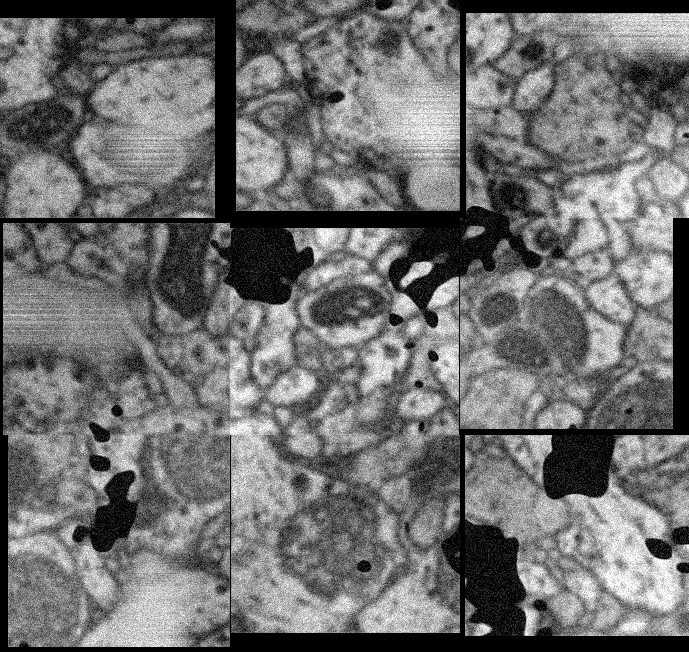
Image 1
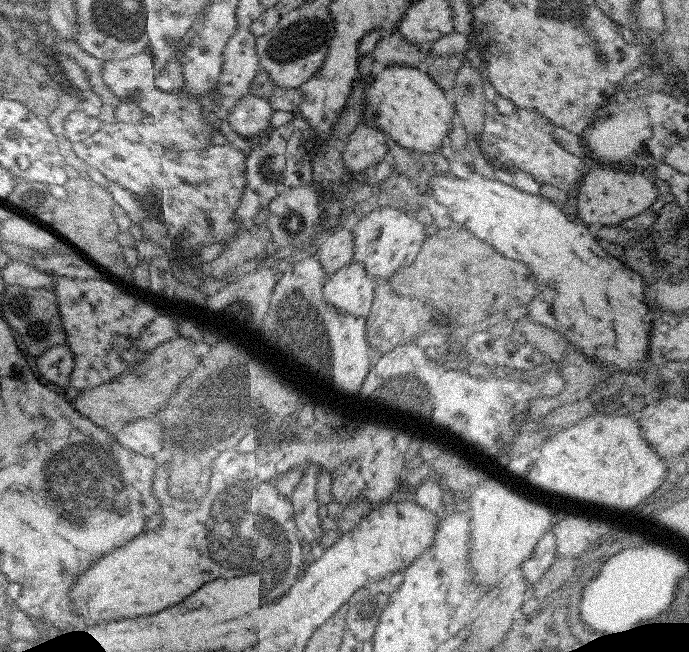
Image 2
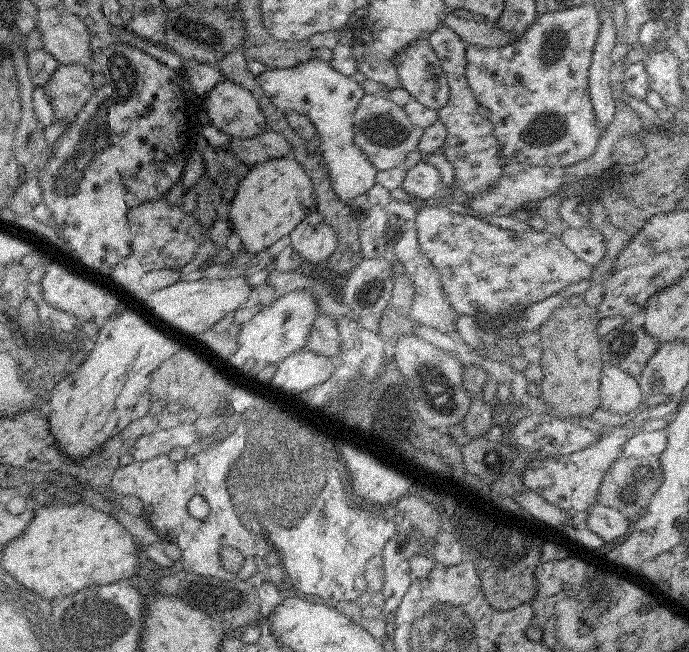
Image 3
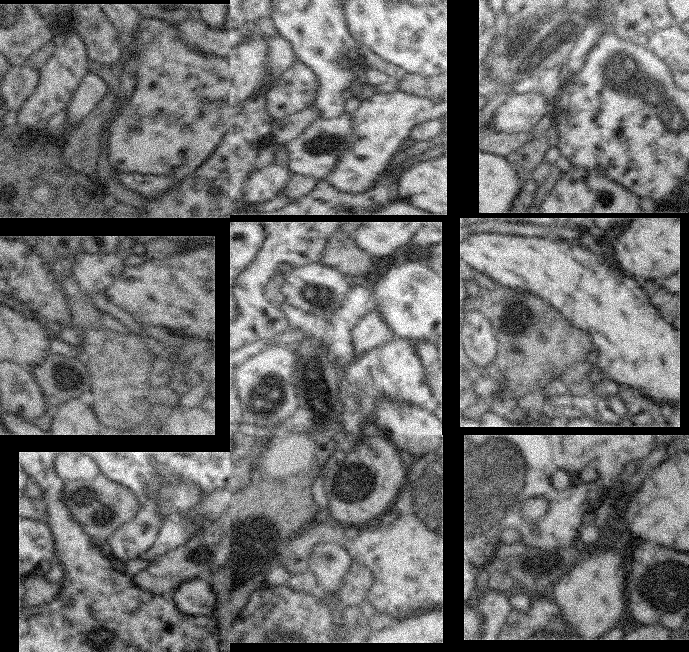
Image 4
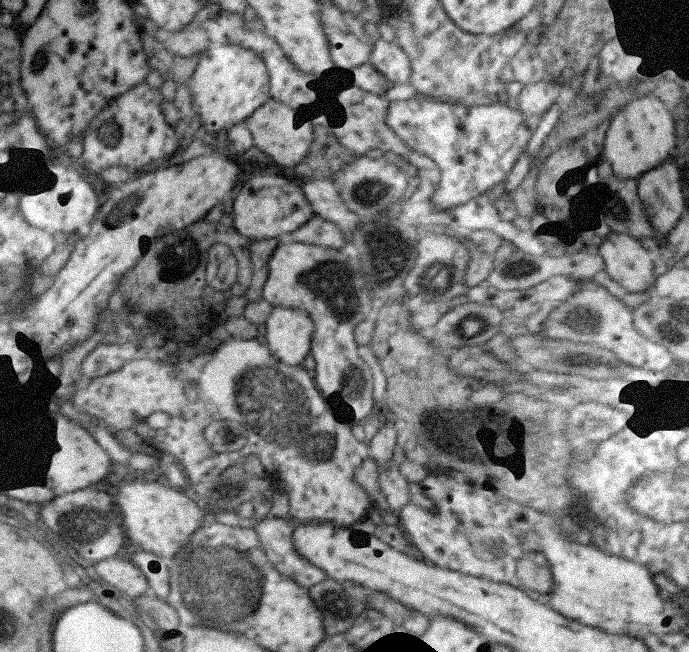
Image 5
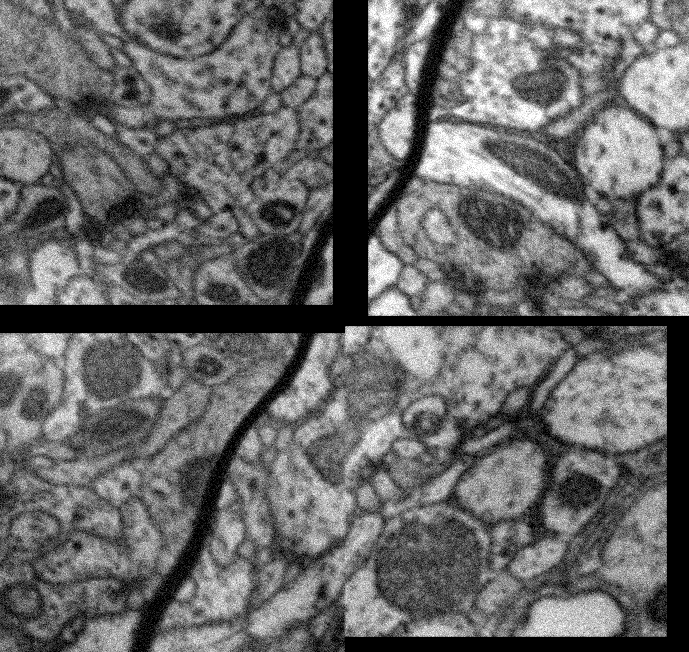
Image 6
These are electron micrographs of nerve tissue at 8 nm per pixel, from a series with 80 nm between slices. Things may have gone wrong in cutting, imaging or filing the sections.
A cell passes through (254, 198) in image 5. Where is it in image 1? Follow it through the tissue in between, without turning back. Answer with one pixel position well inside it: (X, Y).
(650, 278)

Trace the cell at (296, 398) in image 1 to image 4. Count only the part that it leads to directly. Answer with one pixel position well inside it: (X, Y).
(262, 184)

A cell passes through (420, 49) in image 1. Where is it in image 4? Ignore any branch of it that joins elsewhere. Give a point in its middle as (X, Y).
(673, 50)

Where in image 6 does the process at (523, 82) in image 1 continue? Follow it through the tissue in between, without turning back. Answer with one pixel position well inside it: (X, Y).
(54, 274)

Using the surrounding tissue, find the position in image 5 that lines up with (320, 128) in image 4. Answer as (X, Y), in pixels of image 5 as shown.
(335, 5)

